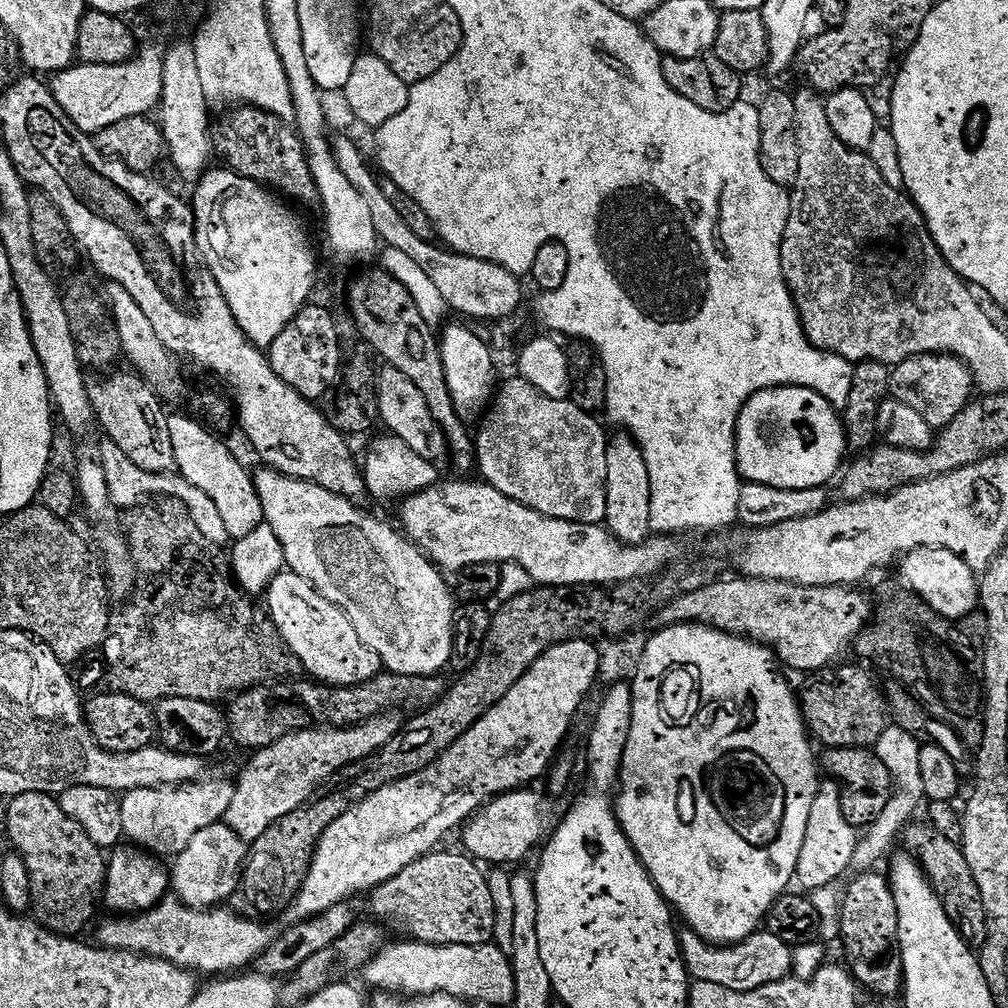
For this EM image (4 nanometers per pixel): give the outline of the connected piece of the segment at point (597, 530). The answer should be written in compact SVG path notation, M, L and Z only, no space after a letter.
M456 478L431 484L426 490L414 492L403 501L400 516L404 519L403 531L409 540L445 573L459 574L466 566L478 562L494 562L501 566L517 564L530 574L533 585L549 588L569 588L579 584L621 584L627 580L650 580L667 572L680 556L679 539L668 534L653 534L640 544L623 544L604 524L579 524L544 516L538 510L506 498L486 482L475 484L472 478Z

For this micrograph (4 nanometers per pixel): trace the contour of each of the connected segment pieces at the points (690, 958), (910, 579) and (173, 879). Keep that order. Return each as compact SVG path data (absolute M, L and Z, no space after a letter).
M684 930L678 936L680 952L684 955L684 966L693 981L714 982L714 986L726 986L726 990L758 990L770 982L789 979L793 971L793 949L767 930L761 930L740 944L713 946L698 934Z
M919 548L903 557L904 580L911 591L921 596L939 616L953 622L977 611L980 602L980 586L977 573L966 566L958 555L945 548Z
M220 821L214 826L208 826L201 833L194 836L193 841L186 850L179 853L173 861L174 868L170 870L170 884L175 897L182 901L188 908L196 911L207 910L223 903L224 899L231 899L239 891L242 871L248 857L247 841L241 839L237 832L229 827L225 821Z

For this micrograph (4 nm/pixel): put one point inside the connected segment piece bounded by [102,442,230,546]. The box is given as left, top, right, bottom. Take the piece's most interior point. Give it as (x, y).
(128, 484)

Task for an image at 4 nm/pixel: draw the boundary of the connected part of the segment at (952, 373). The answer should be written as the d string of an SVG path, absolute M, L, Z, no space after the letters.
M925 354L904 360L891 367L876 360L859 361L852 372L850 396L847 406L842 410L844 432L848 440L848 448L854 452L868 451L878 440L877 412L881 402L891 393L890 372L892 372L892 388L895 399L906 402L906 406L914 406L922 418L933 430L945 428L974 396L972 372L957 356L947 354Z

